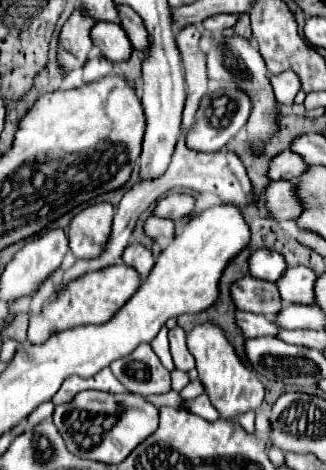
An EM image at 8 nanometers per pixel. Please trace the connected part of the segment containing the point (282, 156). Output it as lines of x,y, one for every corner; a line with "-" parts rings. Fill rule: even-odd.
286,150
286,152
276,154
270,160
268,178
270,180
296,180
304,172
304,168
306,168
304,160
298,154

